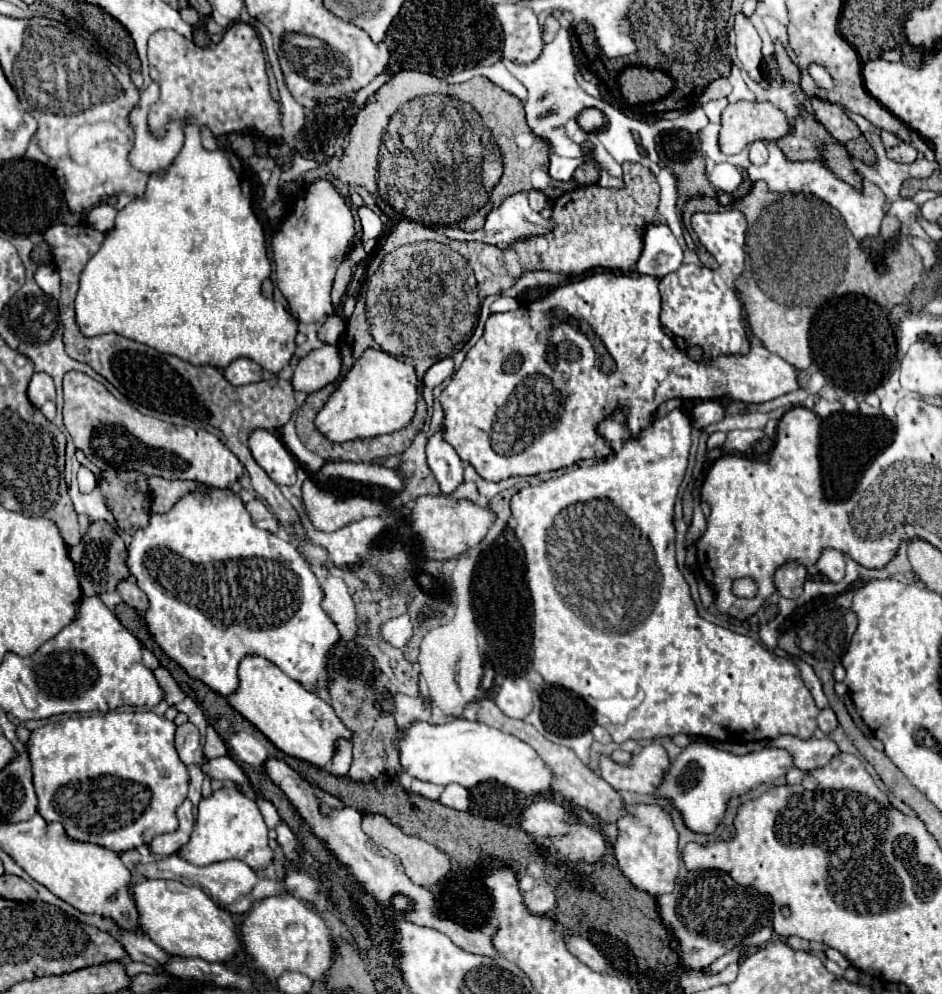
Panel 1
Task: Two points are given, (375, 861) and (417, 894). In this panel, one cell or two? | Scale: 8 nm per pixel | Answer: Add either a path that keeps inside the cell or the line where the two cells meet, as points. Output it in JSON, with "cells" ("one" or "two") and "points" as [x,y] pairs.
{"cells":"one","points":[[393,879]]}

